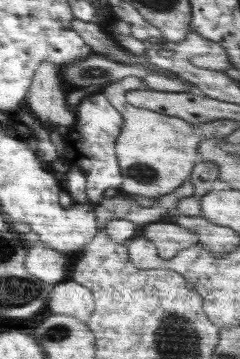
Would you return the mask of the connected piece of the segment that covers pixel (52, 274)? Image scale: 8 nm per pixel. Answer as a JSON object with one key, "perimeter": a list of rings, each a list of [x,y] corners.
{"perimeter":[[[41,241],[35,242],[31,244],[26,256],[26,271],[35,280],[55,285],[55,282],[61,282],[61,278],[65,276],[65,255],[67,253],[57,252]]]}

